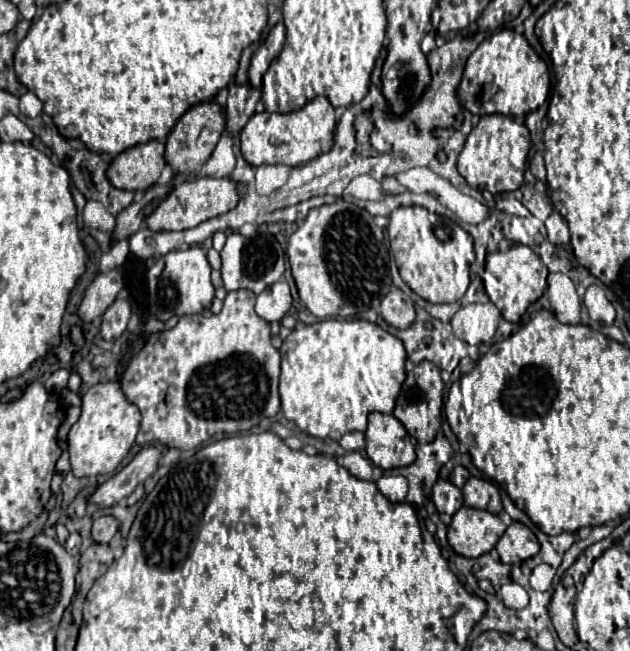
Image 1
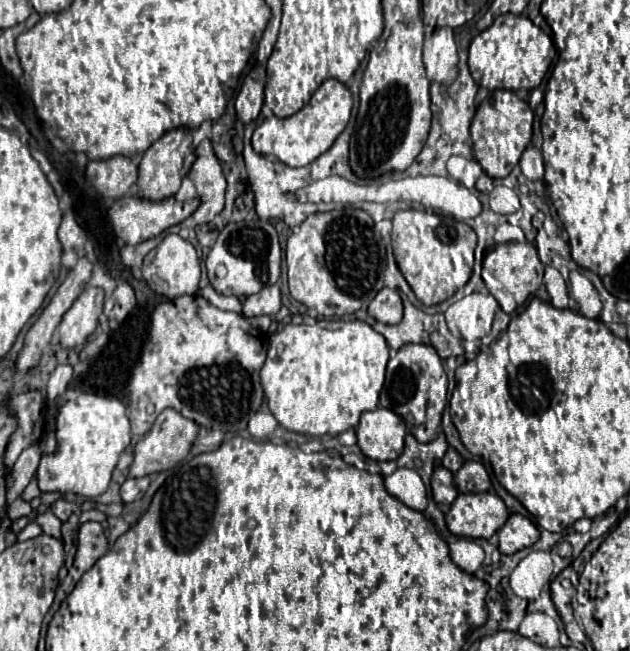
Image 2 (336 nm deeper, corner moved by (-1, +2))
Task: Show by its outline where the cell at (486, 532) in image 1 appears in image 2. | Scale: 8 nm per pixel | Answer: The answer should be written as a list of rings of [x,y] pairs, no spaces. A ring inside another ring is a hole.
[[[495,492],[459,494],[445,514],[447,528],[455,536],[489,540],[509,518],[505,502]]]

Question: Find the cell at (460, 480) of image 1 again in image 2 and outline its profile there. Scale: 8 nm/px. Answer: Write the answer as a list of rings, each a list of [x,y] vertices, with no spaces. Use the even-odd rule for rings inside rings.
[[[449,448],[447,454],[445,454],[445,458],[443,458],[443,466],[455,474],[461,468],[461,464],[463,464],[463,458],[459,456],[459,452],[453,450],[453,448]]]

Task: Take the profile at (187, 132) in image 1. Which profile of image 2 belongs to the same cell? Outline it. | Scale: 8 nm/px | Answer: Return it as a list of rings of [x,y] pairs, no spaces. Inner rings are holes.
[[[175,128],[169,130],[167,134],[163,134],[143,156],[143,160],[139,162],[139,196],[147,198],[147,200],[163,200],[169,196],[175,196],[181,180],[189,174],[191,166],[195,164],[197,152],[193,148],[193,136],[191,130],[187,128]]]

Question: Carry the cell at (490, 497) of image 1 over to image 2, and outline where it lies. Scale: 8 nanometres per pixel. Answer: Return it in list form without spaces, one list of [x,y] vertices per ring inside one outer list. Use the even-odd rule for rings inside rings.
[[[465,462],[461,470],[455,474],[455,484],[459,492],[489,492],[491,490],[491,480],[481,462]]]

